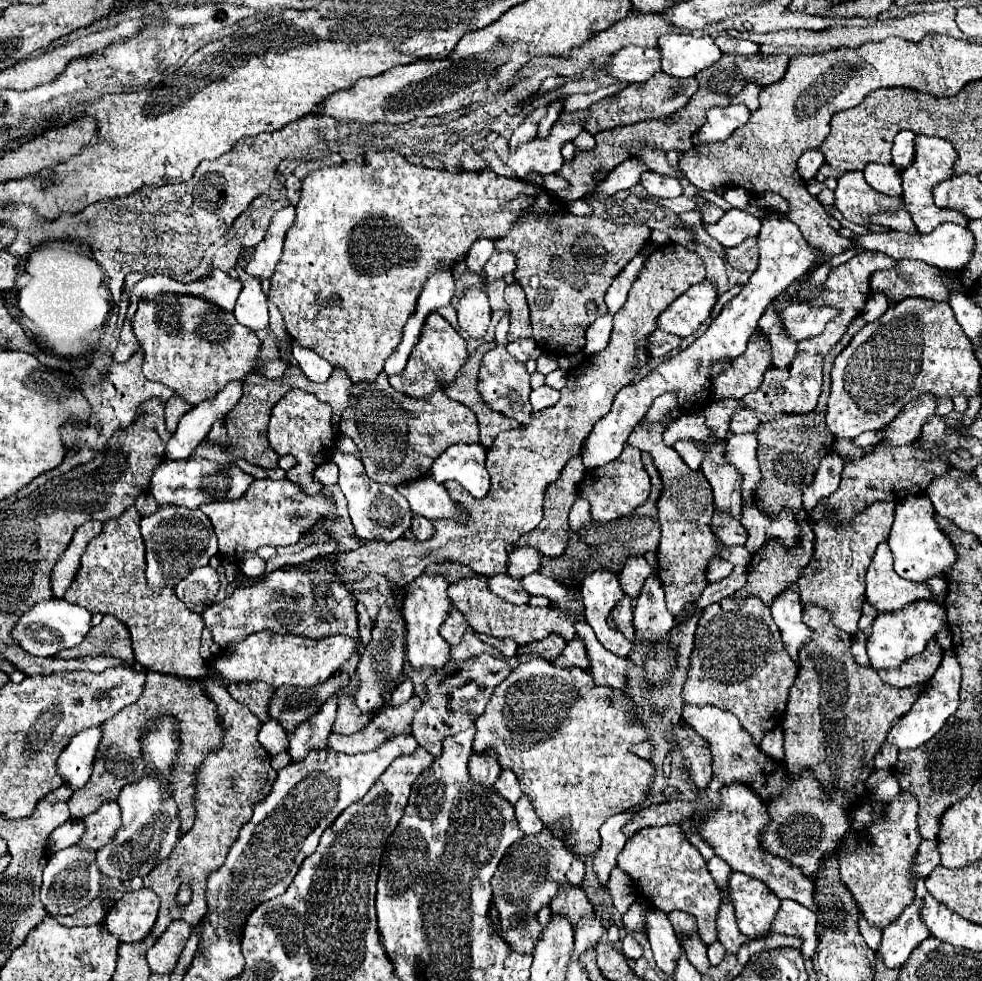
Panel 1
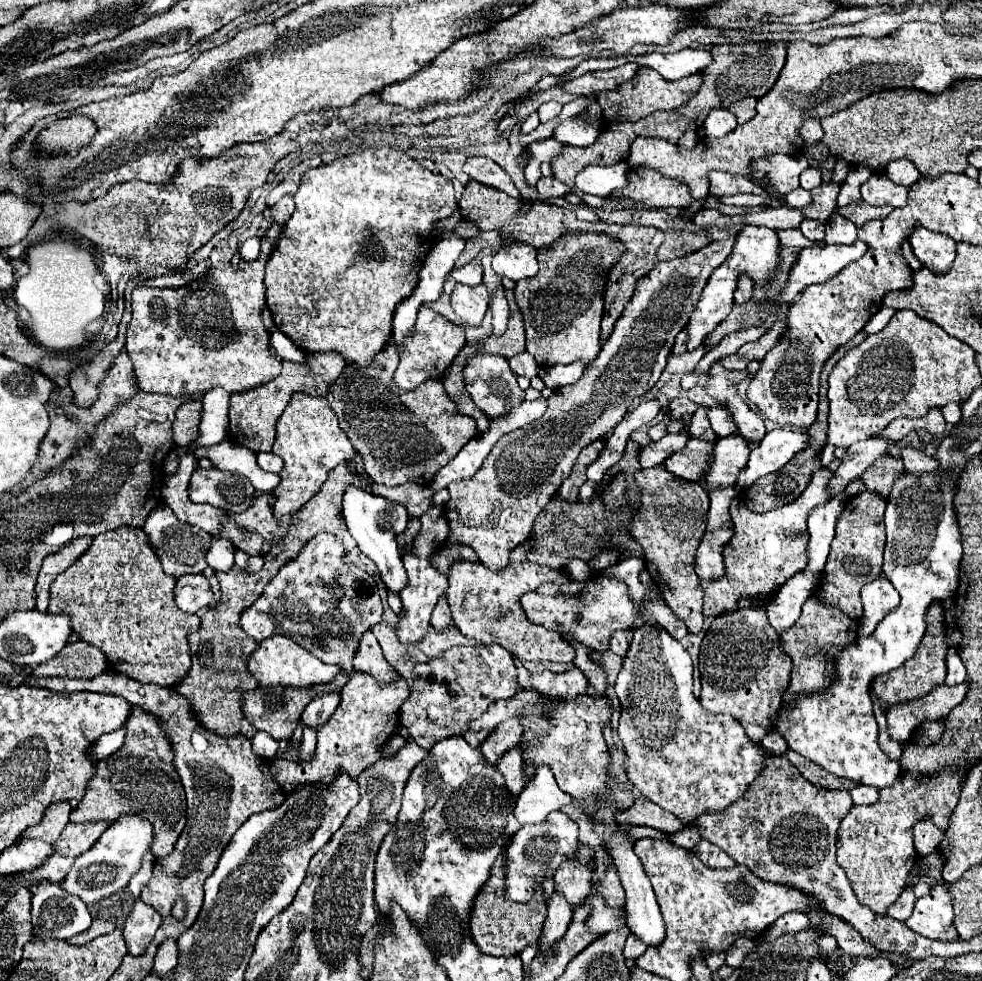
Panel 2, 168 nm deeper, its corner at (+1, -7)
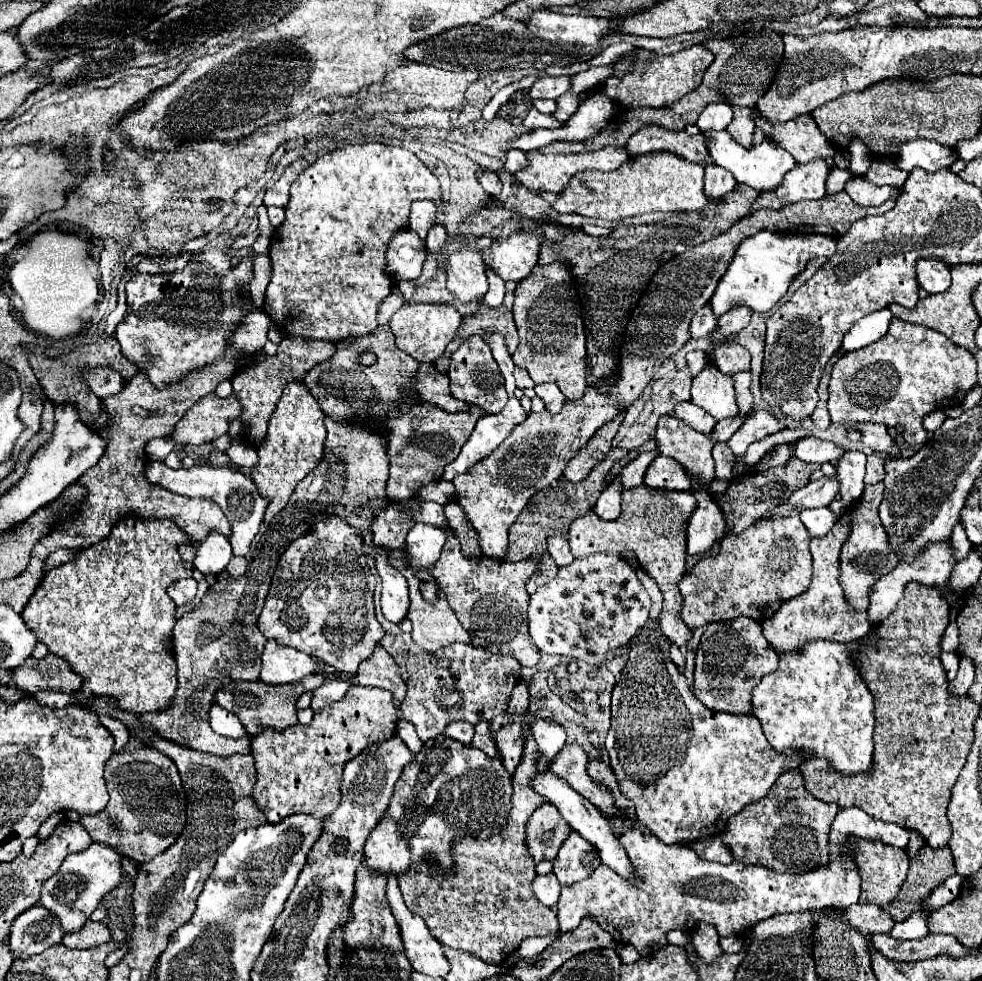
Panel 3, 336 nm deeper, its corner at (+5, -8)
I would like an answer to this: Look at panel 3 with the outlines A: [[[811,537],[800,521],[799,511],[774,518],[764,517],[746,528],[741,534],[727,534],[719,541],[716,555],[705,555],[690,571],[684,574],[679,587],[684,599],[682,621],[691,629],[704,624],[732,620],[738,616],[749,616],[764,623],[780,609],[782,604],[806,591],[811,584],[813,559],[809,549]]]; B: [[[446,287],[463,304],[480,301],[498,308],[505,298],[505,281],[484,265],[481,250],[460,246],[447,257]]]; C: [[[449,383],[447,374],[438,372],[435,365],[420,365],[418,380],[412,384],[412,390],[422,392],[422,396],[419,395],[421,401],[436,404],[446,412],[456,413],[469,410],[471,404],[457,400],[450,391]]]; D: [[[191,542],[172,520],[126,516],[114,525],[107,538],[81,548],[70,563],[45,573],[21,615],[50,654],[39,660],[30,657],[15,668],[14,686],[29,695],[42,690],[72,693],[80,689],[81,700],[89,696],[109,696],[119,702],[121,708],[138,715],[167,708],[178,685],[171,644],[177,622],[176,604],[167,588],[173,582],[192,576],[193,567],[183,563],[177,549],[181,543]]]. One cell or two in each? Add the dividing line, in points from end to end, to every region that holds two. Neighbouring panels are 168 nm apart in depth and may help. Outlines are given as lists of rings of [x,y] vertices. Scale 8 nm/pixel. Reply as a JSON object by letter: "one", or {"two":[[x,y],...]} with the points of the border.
{"A":"one","B":{"two":[[486,268],[485,274],[488,286],[480,301]]},"C":"one","D":{"two":[[50,653],[63,657],[69,663],[82,679],[80,688]]}}

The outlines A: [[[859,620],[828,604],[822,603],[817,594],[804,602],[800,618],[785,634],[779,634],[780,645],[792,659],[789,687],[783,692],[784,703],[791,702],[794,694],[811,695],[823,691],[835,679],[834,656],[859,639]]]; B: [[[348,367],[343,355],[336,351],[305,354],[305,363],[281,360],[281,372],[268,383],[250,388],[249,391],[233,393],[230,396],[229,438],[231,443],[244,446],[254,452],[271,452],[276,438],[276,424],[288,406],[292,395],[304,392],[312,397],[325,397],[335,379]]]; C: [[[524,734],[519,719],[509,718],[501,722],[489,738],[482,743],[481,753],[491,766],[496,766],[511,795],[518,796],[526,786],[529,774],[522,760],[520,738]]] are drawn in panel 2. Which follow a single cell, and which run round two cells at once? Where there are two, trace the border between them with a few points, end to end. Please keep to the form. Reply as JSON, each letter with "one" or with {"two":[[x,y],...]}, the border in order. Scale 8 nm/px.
{"A":"one","B":"one","C":{"two":[[519,746],[512,746],[495,765]]}}

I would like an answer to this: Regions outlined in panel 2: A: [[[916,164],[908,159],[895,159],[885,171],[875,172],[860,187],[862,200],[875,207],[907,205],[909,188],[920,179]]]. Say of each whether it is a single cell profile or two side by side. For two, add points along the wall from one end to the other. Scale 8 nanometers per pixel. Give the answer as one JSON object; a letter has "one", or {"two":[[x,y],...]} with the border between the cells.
{"A":{"two":[[880,174],[894,182],[908,188]]}}

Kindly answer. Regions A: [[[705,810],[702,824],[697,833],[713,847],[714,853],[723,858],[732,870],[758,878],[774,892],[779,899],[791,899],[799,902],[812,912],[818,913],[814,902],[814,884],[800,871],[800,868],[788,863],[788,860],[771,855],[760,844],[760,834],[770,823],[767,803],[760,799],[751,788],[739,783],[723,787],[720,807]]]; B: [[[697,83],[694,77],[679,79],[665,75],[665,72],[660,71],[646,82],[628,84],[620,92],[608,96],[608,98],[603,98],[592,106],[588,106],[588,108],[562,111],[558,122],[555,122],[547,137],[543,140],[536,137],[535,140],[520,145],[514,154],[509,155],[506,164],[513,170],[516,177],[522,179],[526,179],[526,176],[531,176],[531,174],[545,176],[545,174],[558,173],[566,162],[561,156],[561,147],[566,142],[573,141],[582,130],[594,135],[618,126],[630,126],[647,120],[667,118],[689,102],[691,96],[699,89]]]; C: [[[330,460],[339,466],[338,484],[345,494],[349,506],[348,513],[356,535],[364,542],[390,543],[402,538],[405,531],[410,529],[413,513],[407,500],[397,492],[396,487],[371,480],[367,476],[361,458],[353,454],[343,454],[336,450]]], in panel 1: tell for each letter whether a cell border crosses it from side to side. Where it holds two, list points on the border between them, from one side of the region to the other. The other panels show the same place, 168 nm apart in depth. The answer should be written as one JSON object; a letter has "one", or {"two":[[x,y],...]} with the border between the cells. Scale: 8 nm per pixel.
{"A":"one","B":{"two":[[558,121],[578,121],[583,129]]},"C":"one"}

